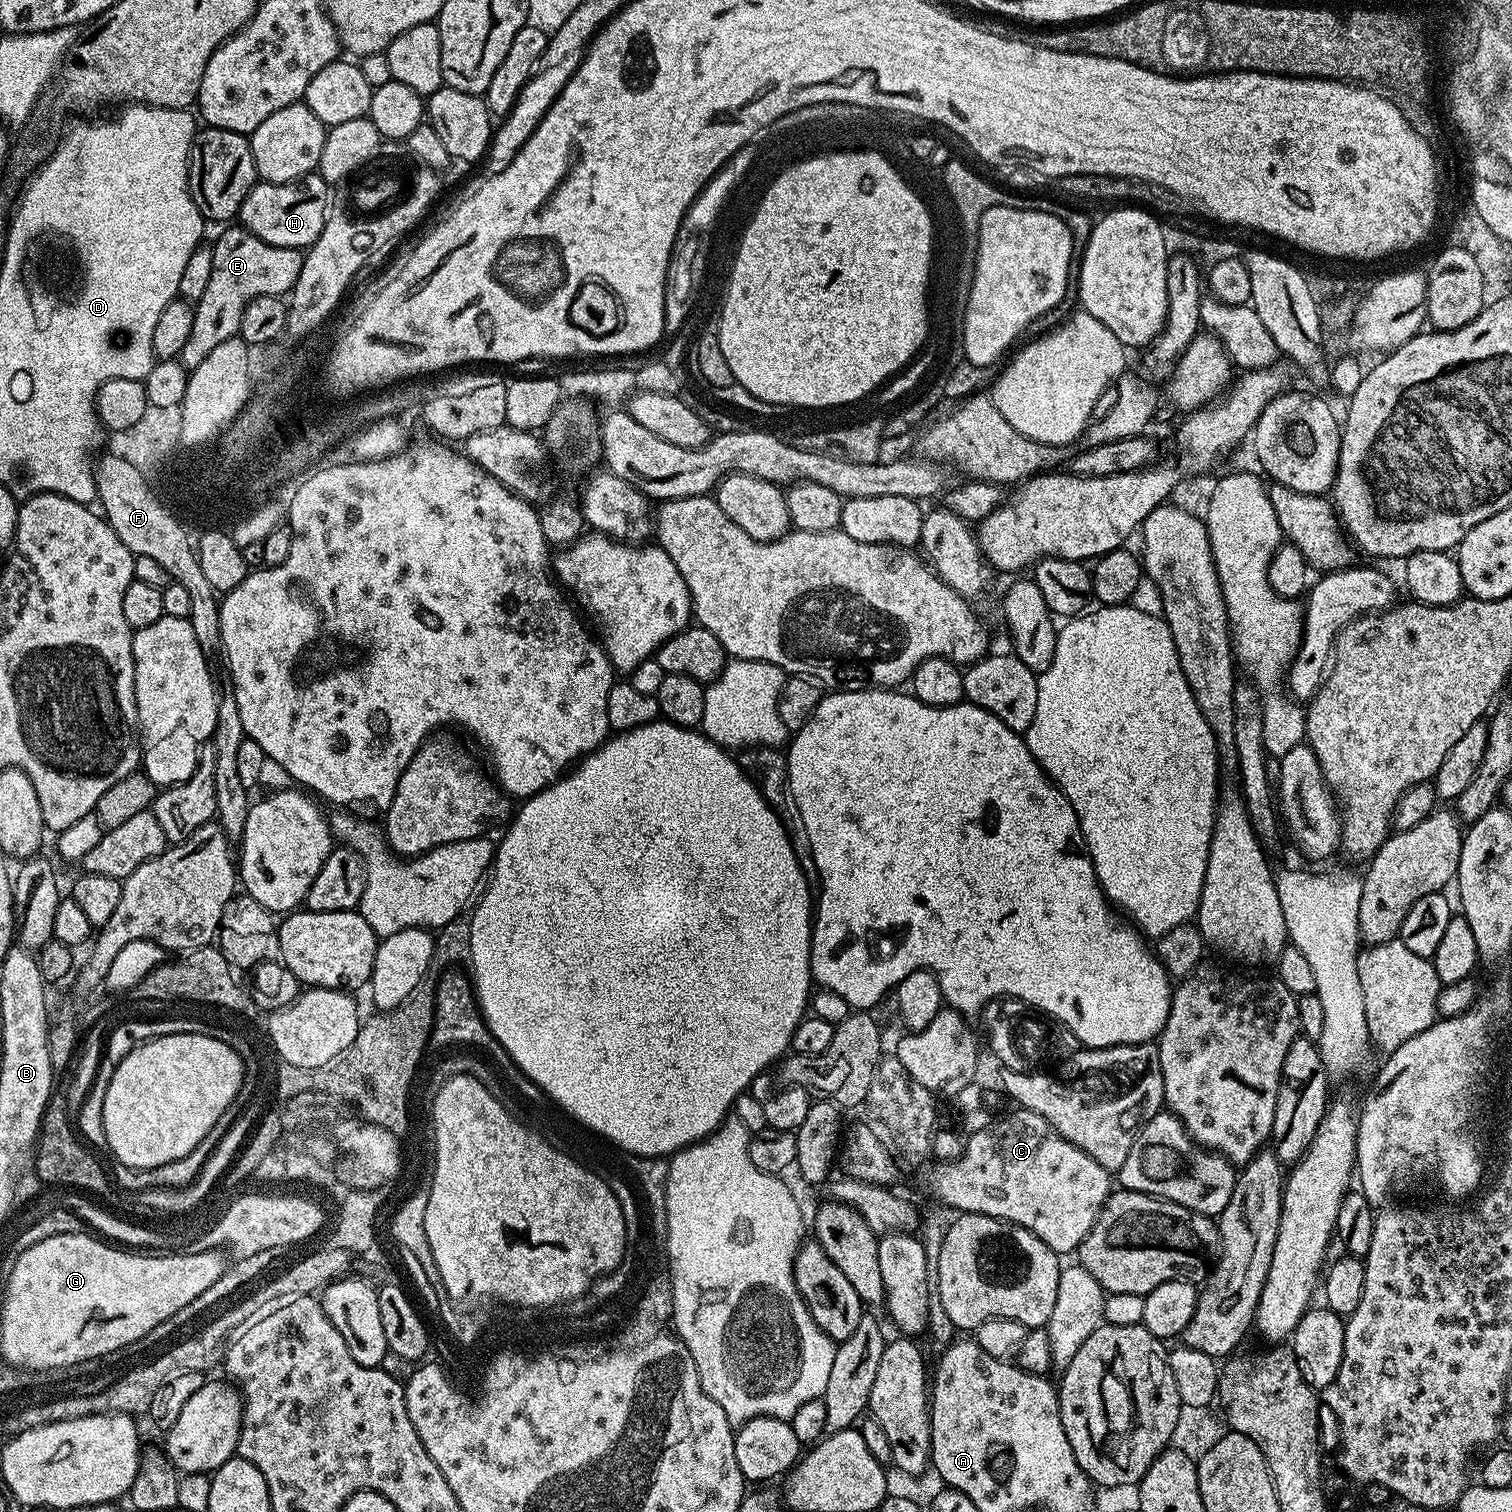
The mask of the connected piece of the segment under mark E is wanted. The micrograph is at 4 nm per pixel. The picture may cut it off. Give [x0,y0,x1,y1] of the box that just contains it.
[178,226,304,370]

